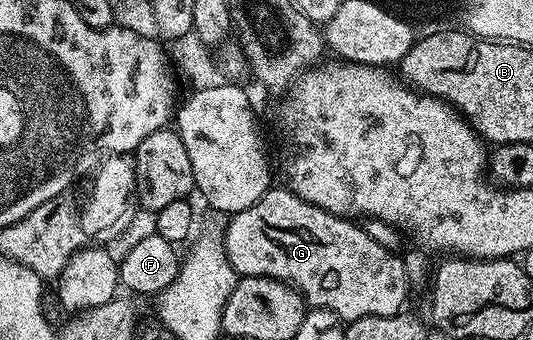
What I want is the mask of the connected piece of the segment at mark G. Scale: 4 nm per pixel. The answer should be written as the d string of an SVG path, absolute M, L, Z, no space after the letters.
M270 187L248 210L240 210L229 217L230 225L224 233L228 262L239 277L270 276L283 280L298 289L310 308L327 308L343 320L351 322L374 316L398 316L406 304L408 281L403 257L389 252L384 246L370 238L361 223L344 216L334 216L320 206L312 206L290 191L289 187Z

